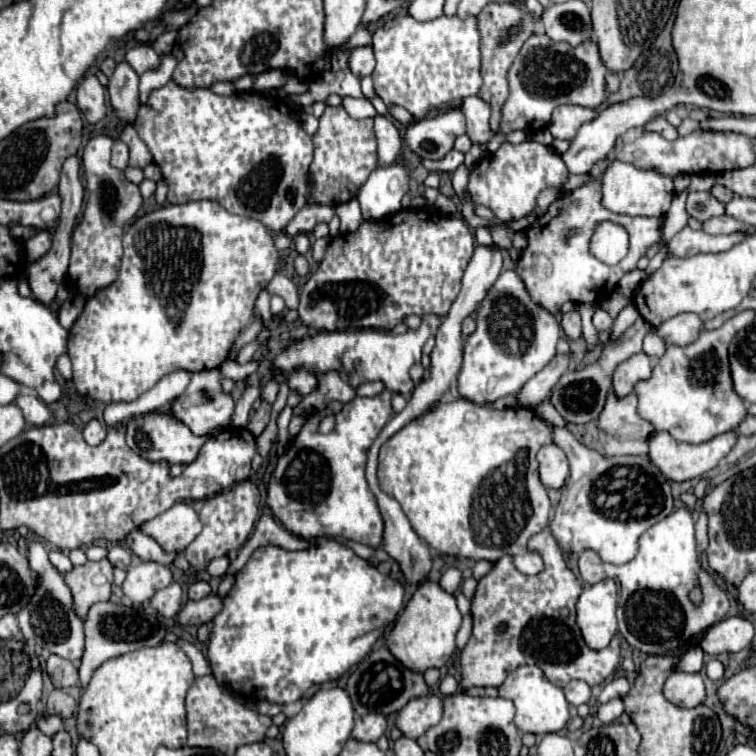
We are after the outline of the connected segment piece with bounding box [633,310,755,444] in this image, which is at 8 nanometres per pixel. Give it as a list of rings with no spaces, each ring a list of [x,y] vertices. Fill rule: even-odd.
[[[743,310],[741,314],[729,318],[721,328],[703,332],[695,342],[687,346],[667,346],[665,354],[653,366],[651,378],[635,384],[633,392],[639,398],[639,416],[651,422],[655,430],[665,430],[675,440],[691,444],[707,442],[727,430],[737,430],[747,414],[747,408],[733,390],[729,344],[741,328],[753,322],[753,318],[755,312]]]

